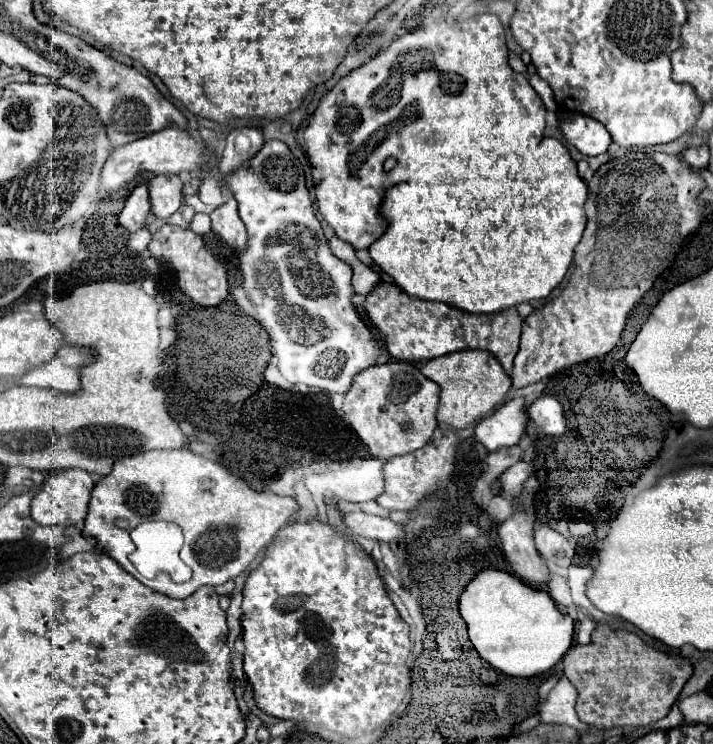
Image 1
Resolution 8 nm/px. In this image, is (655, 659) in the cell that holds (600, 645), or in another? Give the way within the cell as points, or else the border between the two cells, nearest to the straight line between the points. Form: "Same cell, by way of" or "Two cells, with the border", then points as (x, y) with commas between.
Same cell, by way of (612, 650), (623, 654)

